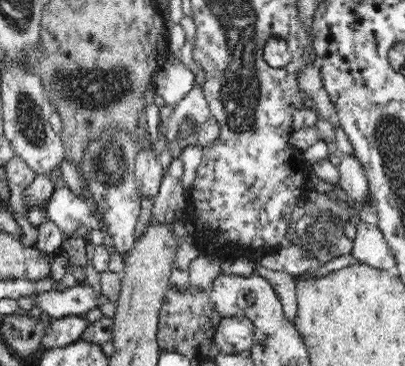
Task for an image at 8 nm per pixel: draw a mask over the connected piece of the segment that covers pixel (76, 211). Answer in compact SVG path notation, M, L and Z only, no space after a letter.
M64 185L56 187L43 208L29 208L26 217L34 227L43 220L54 222L62 230L63 238L71 237L75 232L86 233L97 228L106 233L106 224L97 211L97 205L78 198Z

